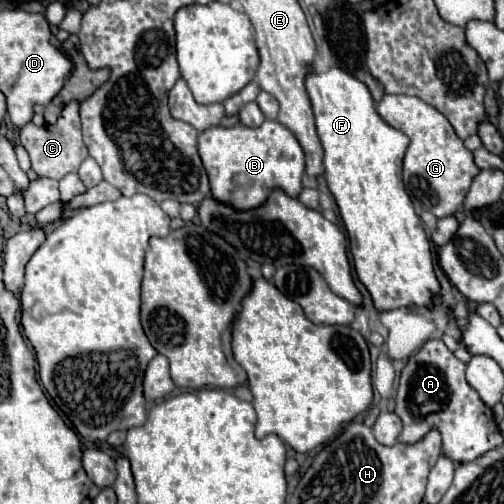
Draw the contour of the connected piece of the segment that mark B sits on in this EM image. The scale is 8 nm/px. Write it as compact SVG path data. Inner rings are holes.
M265 120L259 128L247 128L243 124L233 128L209 128L199 134L199 156L209 176L211 196L237 212L263 206L275 188L281 188L291 198L297 198L303 190L303 148L297 138L275 120Z

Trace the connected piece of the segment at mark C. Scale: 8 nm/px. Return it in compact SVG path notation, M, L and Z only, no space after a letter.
M69 102L55 124L35 126L29 122L25 128L21 128L21 146L29 152L33 170L39 176L47 176L53 180L61 180L69 172L77 172L81 162L87 158L87 148L81 140L81 120L79 120L79 102Z

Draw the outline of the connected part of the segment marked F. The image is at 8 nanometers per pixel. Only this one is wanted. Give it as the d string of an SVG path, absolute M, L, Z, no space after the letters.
M331 66L327 72L321 74L309 72L305 78L305 88L313 106L317 134L325 150L325 158L323 158L325 178L329 190L337 200L341 218L349 234L357 276L371 292L375 308L393 310L409 304L431 306L431 296L439 292L439 282L435 278L433 262L431 262L431 246L401 180L401 166L403 166L405 150L409 146L409 138L401 130L389 126L377 114L369 88L349 72L341 70L339 66Z

